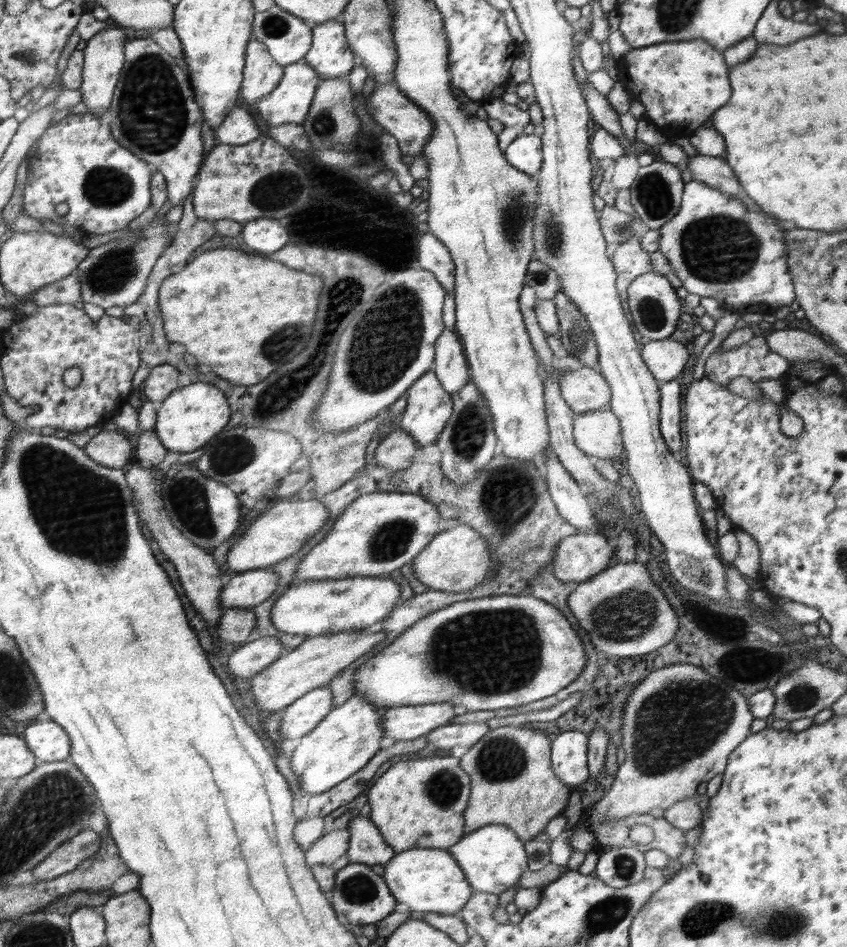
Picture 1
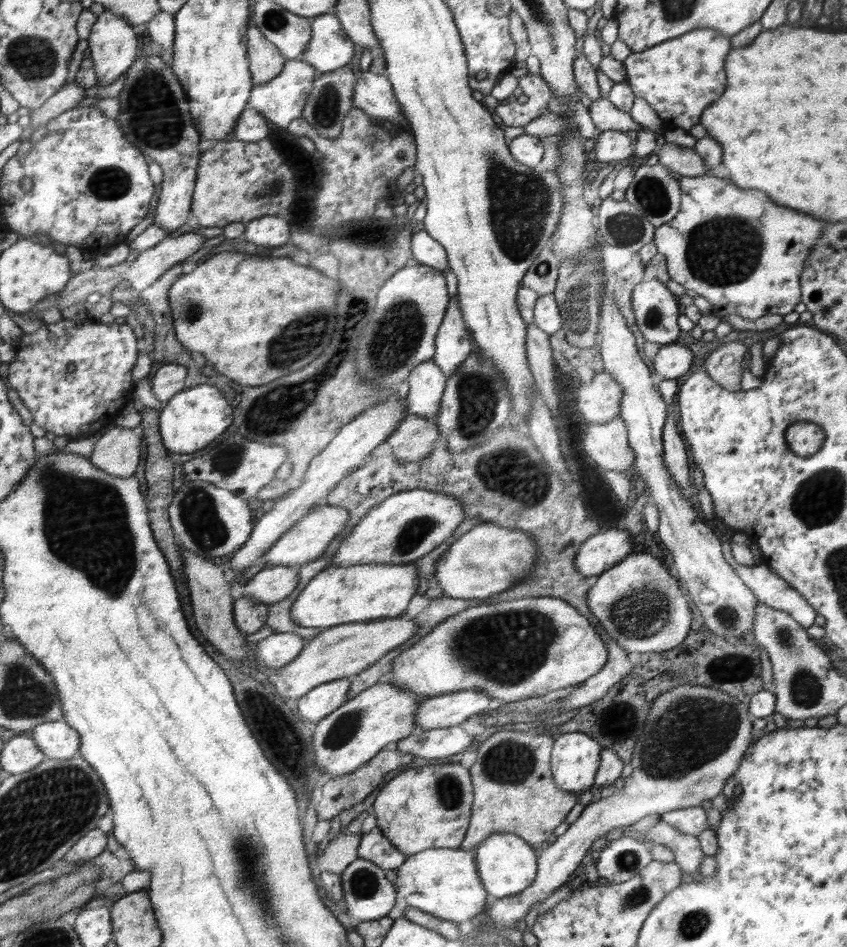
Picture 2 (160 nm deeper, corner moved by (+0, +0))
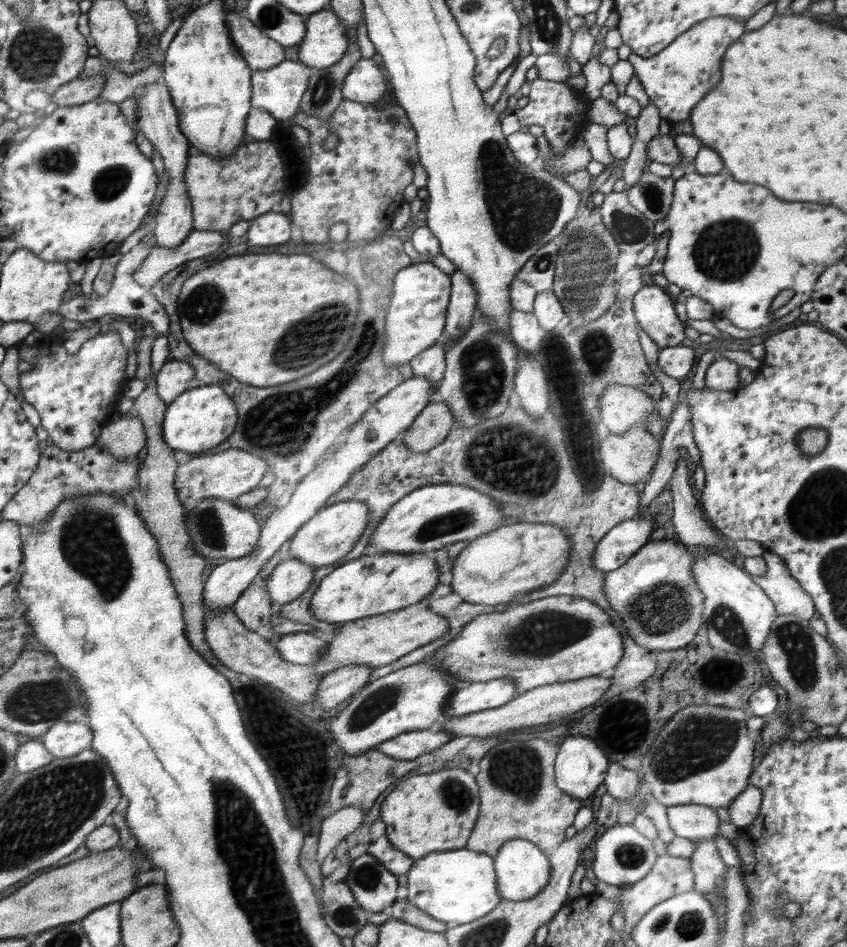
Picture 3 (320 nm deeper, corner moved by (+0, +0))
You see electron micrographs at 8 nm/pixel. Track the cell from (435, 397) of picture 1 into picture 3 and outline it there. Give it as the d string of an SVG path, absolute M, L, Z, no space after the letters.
M434 343L410 362L413 374L426 377L435 391L443 383L445 367L448 365L445 353L442 343Z

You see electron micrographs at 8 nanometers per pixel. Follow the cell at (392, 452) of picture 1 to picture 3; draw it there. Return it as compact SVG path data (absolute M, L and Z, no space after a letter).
M430 403L407 428L403 443L413 451L424 452L440 444L455 428L456 420L448 405Z

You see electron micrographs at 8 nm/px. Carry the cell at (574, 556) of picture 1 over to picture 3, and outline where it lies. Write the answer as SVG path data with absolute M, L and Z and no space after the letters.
M642 516L614 526L596 546L592 559L593 567L606 573L628 562L651 540L653 523L651 518L645 519L645 516Z

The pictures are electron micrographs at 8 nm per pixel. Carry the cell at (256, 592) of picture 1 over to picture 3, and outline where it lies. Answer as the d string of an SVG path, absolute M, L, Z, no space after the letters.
M289 558L276 565L263 583L264 588L276 606L292 603L308 590L315 569L301 560Z

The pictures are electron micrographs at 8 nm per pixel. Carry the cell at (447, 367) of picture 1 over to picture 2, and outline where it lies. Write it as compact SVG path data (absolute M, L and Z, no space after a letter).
M452 298L449 300L444 322L436 334L436 356L433 361L449 377L473 349L474 342L462 320L458 298Z

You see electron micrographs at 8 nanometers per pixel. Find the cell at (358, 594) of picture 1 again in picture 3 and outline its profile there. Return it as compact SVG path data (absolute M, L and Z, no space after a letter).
M395 552L364 555L344 563L323 578L311 598L311 611L321 621L350 623L400 611L427 598L436 589L440 568L427 554L401 555Z

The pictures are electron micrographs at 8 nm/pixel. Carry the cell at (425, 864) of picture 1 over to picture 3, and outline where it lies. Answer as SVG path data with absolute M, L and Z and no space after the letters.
M469 848L436 851L418 859L406 874L408 897L414 906L450 925L468 924L492 912L501 903L494 859Z

